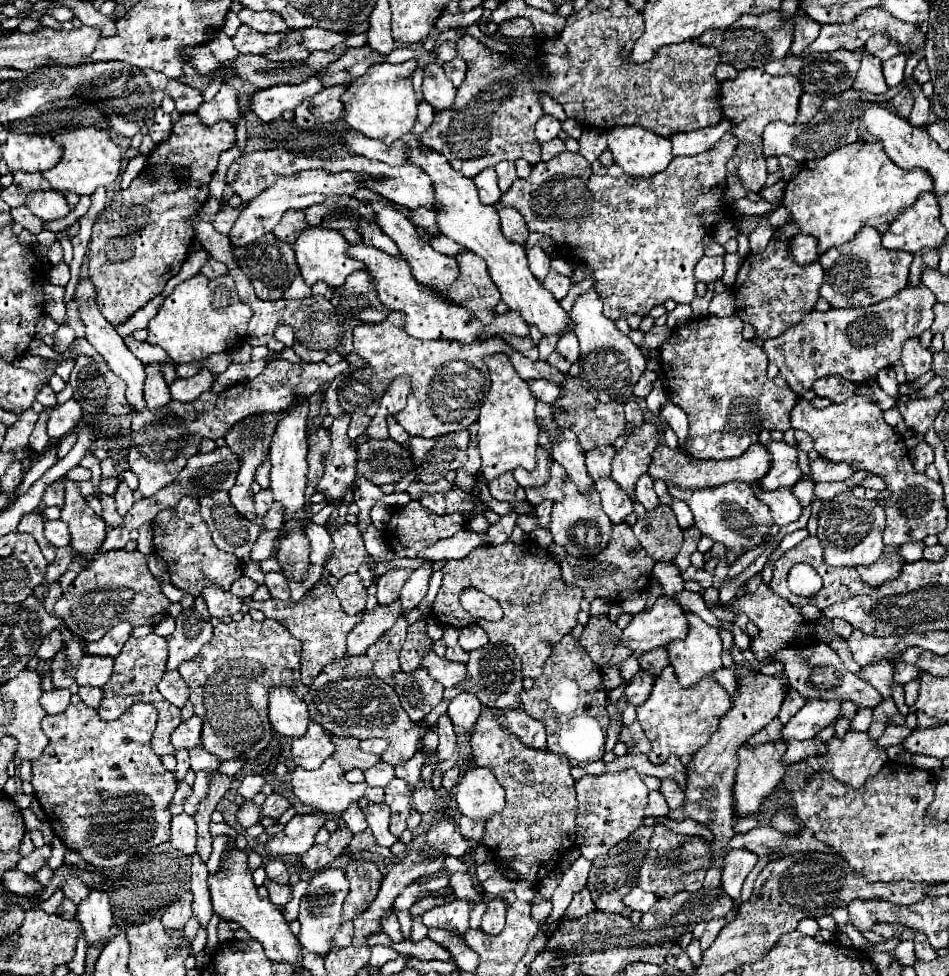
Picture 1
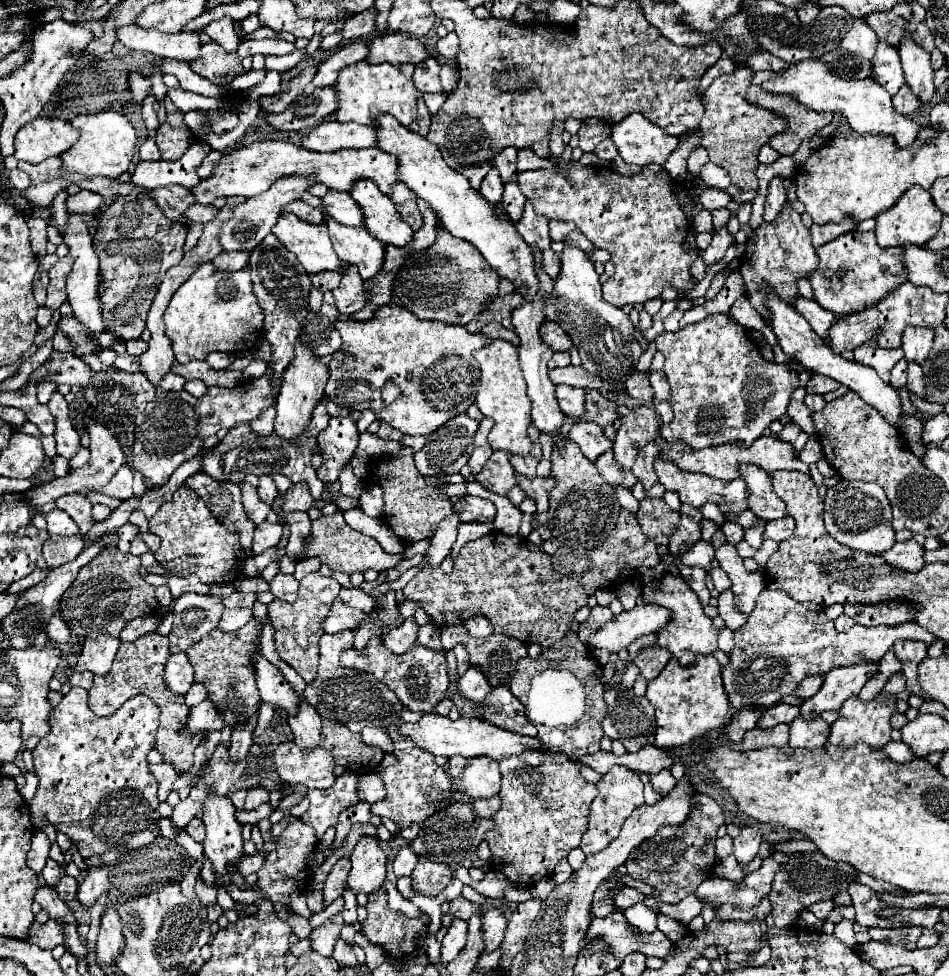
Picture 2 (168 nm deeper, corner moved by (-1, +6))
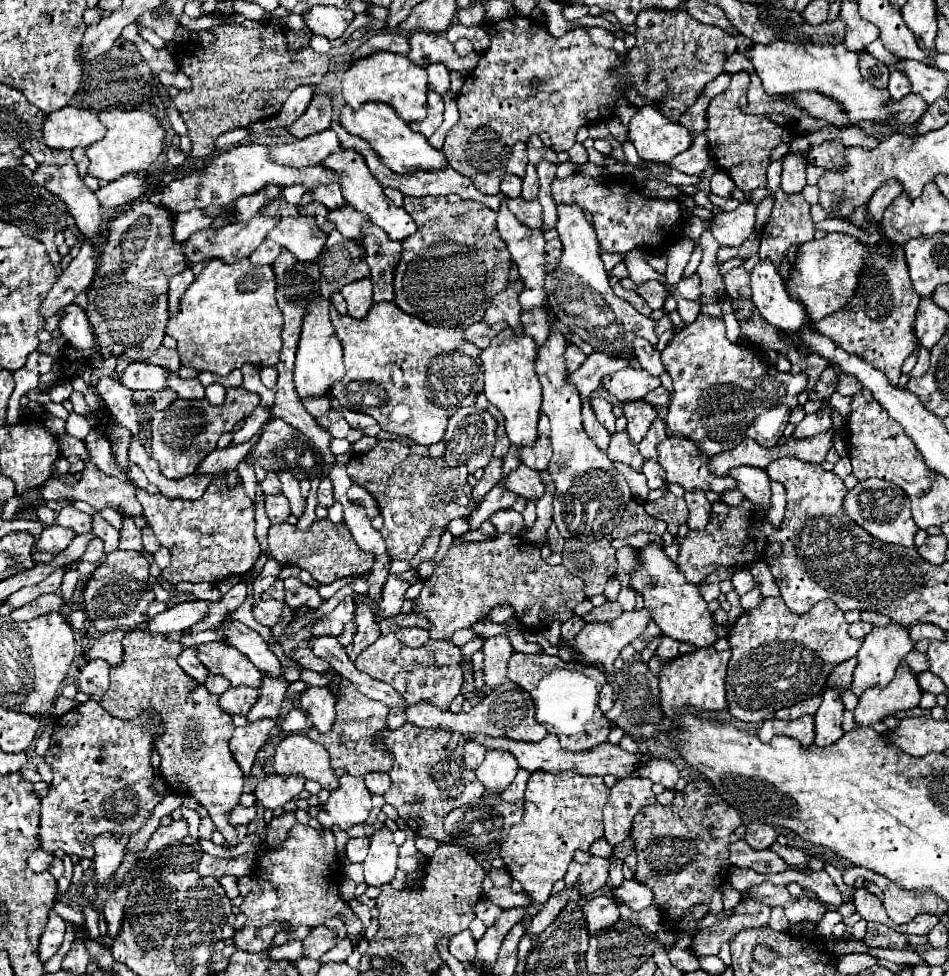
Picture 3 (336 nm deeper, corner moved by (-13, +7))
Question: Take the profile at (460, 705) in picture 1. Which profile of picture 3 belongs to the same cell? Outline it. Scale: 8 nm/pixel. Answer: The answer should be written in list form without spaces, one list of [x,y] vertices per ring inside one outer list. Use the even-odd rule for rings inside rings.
[[[505,636],[487,638],[483,644],[485,666],[483,666],[483,680],[485,686],[497,688],[507,680],[507,660],[513,654],[513,648]]]

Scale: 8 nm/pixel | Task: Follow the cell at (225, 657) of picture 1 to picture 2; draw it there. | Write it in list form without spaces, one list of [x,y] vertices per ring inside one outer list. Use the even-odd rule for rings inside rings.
[[[251,619],[243,629],[231,633],[221,633],[219,629],[213,629],[195,647],[187,649],[189,663],[195,669],[195,681],[207,687],[209,699],[215,703],[225,719],[249,719],[251,715],[259,713],[257,709],[261,707],[261,699],[255,685],[255,667],[251,663],[251,653],[257,651],[257,647],[253,645],[255,637],[257,623]]]

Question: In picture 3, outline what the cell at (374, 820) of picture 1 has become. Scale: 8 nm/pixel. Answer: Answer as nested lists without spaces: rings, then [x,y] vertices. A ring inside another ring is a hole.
[[[369,772],[365,776],[365,786],[371,794],[385,794],[391,786],[391,778],[385,772]]]

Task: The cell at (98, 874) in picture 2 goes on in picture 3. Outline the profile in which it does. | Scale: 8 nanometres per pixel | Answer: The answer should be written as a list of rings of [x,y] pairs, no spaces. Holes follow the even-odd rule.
[[[103,834],[101,838],[97,838],[97,842],[93,842],[95,848],[95,882],[103,884],[107,882],[115,870],[119,868],[121,860],[123,860],[123,850],[125,844],[129,840],[125,838],[113,838],[111,834]]]

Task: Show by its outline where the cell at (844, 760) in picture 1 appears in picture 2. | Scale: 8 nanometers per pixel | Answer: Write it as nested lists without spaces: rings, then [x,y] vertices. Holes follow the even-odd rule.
[[[877,695],[873,701],[869,703],[861,703],[859,697],[849,697],[843,707],[839,709],[839,719],[831,725],[831,733],[827,743],[829,745],[843,745],[843,747],[851,747],[857,741],[869,743],[873,749],[881,749],[885,743],[891,741],[891,725],[889,725],[889,717],[891,713],[897,709],[895,705],[895,695],[891,697],[881,697]]]

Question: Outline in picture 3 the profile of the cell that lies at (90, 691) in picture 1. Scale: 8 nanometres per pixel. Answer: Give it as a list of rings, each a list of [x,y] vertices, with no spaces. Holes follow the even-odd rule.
[[[101,660],[89,662],[79,674],[79,690],[85,692],[91,700],[99,702],[109,686],[109,666]]]

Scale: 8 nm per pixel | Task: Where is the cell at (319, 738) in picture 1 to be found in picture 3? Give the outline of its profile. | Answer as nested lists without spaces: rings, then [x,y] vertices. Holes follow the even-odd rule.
[[[311,686],[301,694],[299,704],[301,710],[307,714],[309,722],[313,724],[313,728],[317,728],[319,732],[331,730],[335,718],[335,698],[329,692],[329,688]]]

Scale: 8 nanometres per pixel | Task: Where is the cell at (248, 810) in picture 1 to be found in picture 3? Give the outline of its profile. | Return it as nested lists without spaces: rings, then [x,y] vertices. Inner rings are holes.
[[[279,774],[267,776],[255,788],[257,802],[261,802],[263,808],[269,810],[283,808],[289,800],[293,800],[303,790],[303,782],[305,778],[301,776],[279,776]]]

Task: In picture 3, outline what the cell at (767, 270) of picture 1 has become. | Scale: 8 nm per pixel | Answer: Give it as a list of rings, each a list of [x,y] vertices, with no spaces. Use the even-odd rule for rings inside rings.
[[[777,190],[771,218],[769,218],[769,222],[761,234],[761,246],[759,246],[759,258],[761,260],[771,260],[779,268],[779,264],[783,262],[783,258],[787,256],[787,250],[791,246],[799,246],[803,242],[813,240],[815,224],[811,220],[809,208],[811,208],[809,202],[801,194],[785,194],[783,190]]]

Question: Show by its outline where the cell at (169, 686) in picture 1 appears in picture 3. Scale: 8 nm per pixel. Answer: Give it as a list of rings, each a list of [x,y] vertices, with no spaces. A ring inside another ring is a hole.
[[[185,648],[185,650],[181,652],[181,656],[177,658],[177,662],[179,662],[179,666],[181,666],[195,682],[199,682],[199,684],[203,684],[205,678],[209,676],[209,670],[205,670],[205,666],[197,660],[195,648]]]

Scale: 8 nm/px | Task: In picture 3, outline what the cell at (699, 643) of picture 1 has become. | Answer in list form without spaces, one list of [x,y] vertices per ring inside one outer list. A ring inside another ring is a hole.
[[[657,544],[641,548],[641,562],[631,576],[631,588],[643,594],[645,608],[651,608],[653,620],[661,628],[663,636],[669,636],[679,642],[689,642],[697,648],[707,648],[717,642],[717,628],[713,614],[707,610],[707,602],[699,594],[697,584],[685,580],[681,570],[665,556],[663,548]]]

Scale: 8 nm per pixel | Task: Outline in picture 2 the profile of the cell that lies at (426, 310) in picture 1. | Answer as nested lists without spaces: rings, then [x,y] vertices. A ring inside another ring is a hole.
[[[329,219],[325,225],[329,227],[329,235],[331,235],[333,249],[335,249],[337,257],[347,265],[355,265],[363,279],[375,277],[383,265],[383,259],[385,259],[385,245],[381,241],[373,239],[365,227],[345,227],[345,225],[337,223],[335,219]]]

